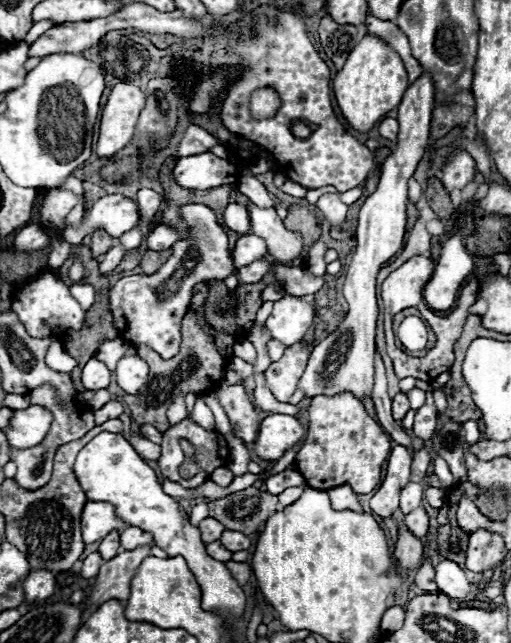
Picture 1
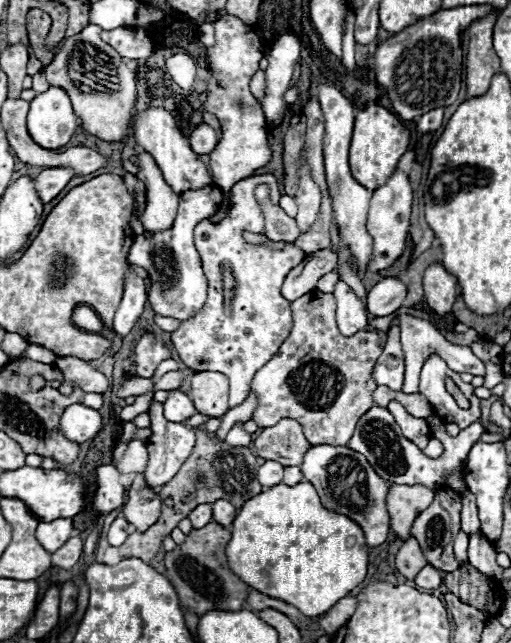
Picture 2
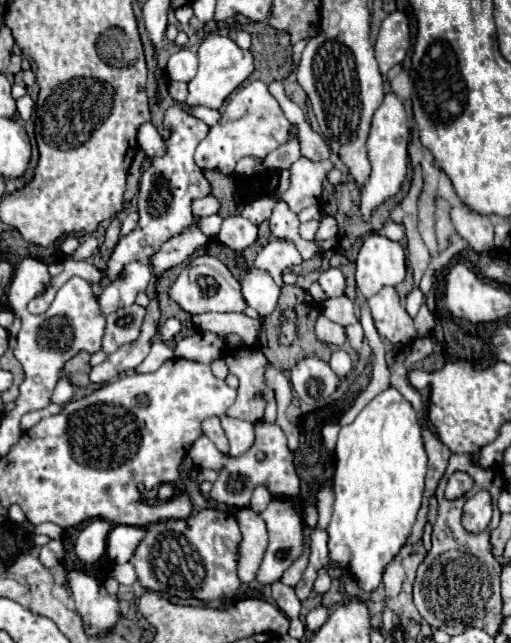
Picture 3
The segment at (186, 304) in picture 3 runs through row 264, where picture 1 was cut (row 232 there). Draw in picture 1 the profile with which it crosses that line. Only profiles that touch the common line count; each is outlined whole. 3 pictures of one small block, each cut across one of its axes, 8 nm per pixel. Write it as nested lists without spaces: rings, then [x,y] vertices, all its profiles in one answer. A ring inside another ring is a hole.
[[[186,204],[180,208],[180,216],[182,220],[190,226],[188,228],[188,238],[178,240],[172,246],[172,256],[168,258],[168,262],[152,276],[146,274],[138,274],[138,276],[126,276],[120,278],[114,288],[110,290],[110,308],[112,308],[112,316],[114,316],[114,328],[120,330],[120,336],[126,342],[132,344],[146,344],[150,346],[154,352],[158,352],[162,358],[172,358],[176,356],[178,348],[180,348],[180,322],[188,312],[190,306],[190,298],[192,298],[192,288],[198,282],[206,282],[212,278],[226,278],[230,272],[234,272],[232,266],[232,254],[228,248],[228,236],[222,230],[222,226],[216,222],[216,214],[212,208],[208,208],[206,204]]]

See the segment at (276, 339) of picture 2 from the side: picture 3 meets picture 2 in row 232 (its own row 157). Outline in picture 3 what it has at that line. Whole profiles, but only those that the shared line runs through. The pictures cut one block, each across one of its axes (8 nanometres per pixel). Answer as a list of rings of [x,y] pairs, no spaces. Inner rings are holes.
[[[254,80],[230,98],[220,122],[212,126],[210,134],[198,144],[194,160],[202,170],[220,170],[222,174],[230,176],[242,156],[251,156],[258,161],[255,170],[265,171],[260,160],[266,158],[268,152],[286,144],[290,140],[290,130],[292,124],[286,120],[278,100],[268,92],[268,86],[260,80]]]

